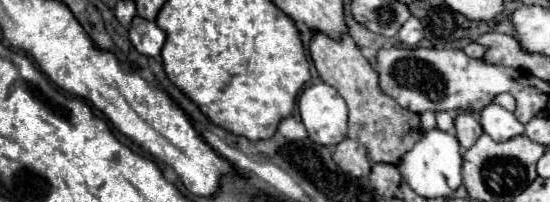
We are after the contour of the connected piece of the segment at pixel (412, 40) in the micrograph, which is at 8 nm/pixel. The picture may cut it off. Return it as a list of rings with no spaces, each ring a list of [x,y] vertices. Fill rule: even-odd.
[[[411,16],[411,18],[403,24],[403,28],[401,28],[401,32],[399,32],[399,38],[401,38],[401,42],[405,42],[405,44],[409,44],[409,46],[419,44],[419,40],[423,38],[423,24],[419,22],[419,18]]]

